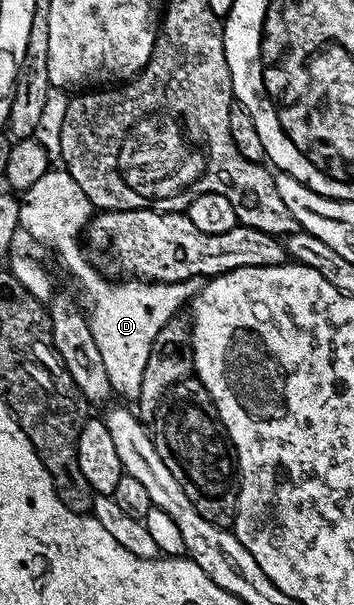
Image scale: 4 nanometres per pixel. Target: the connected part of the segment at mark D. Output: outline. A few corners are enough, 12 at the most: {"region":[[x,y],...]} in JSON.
{"region":[[64,168],[20,195],[18,227],[94,299],[113,391],[136,401],[159,330],[209,278],[104,284],[79,251],[95,209]]}

